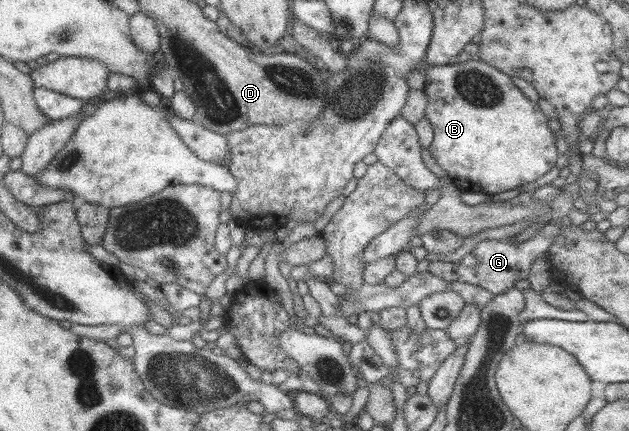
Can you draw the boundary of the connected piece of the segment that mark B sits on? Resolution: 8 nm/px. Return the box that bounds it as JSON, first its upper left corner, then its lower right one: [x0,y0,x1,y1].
[417,57,557,196]

